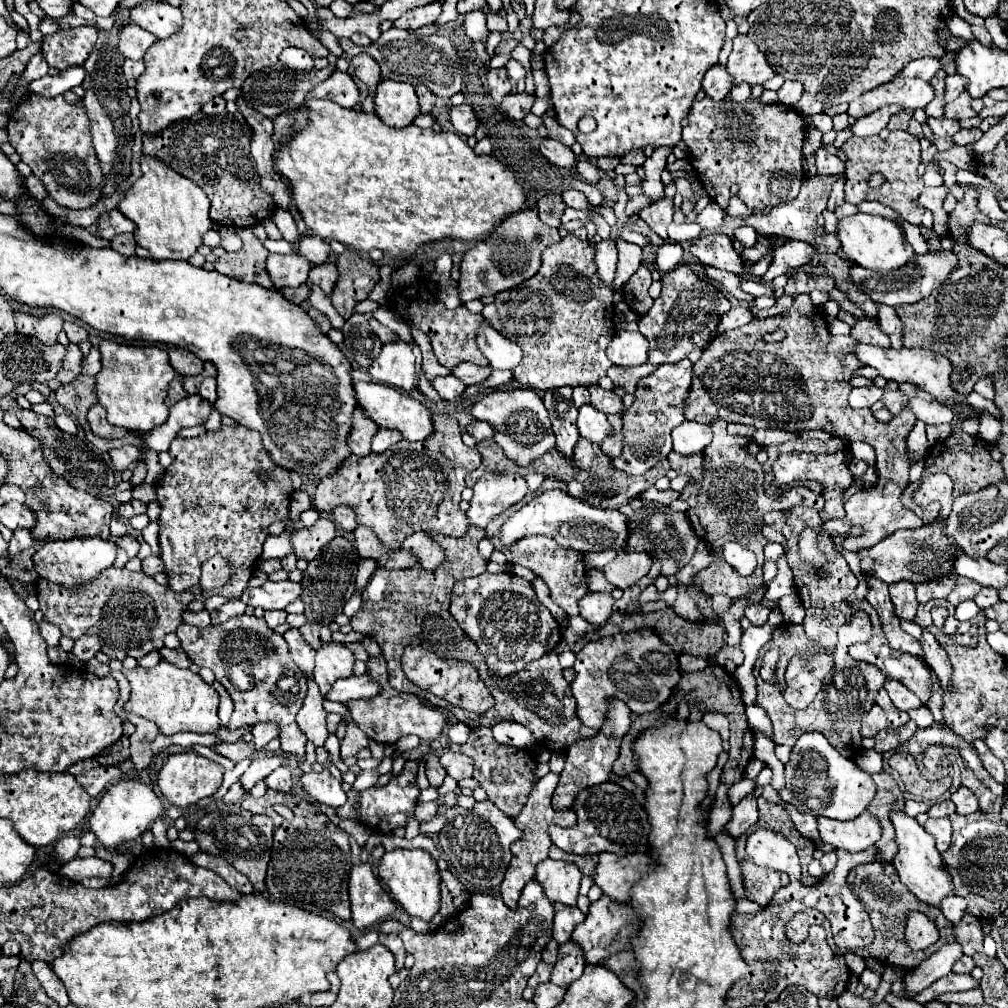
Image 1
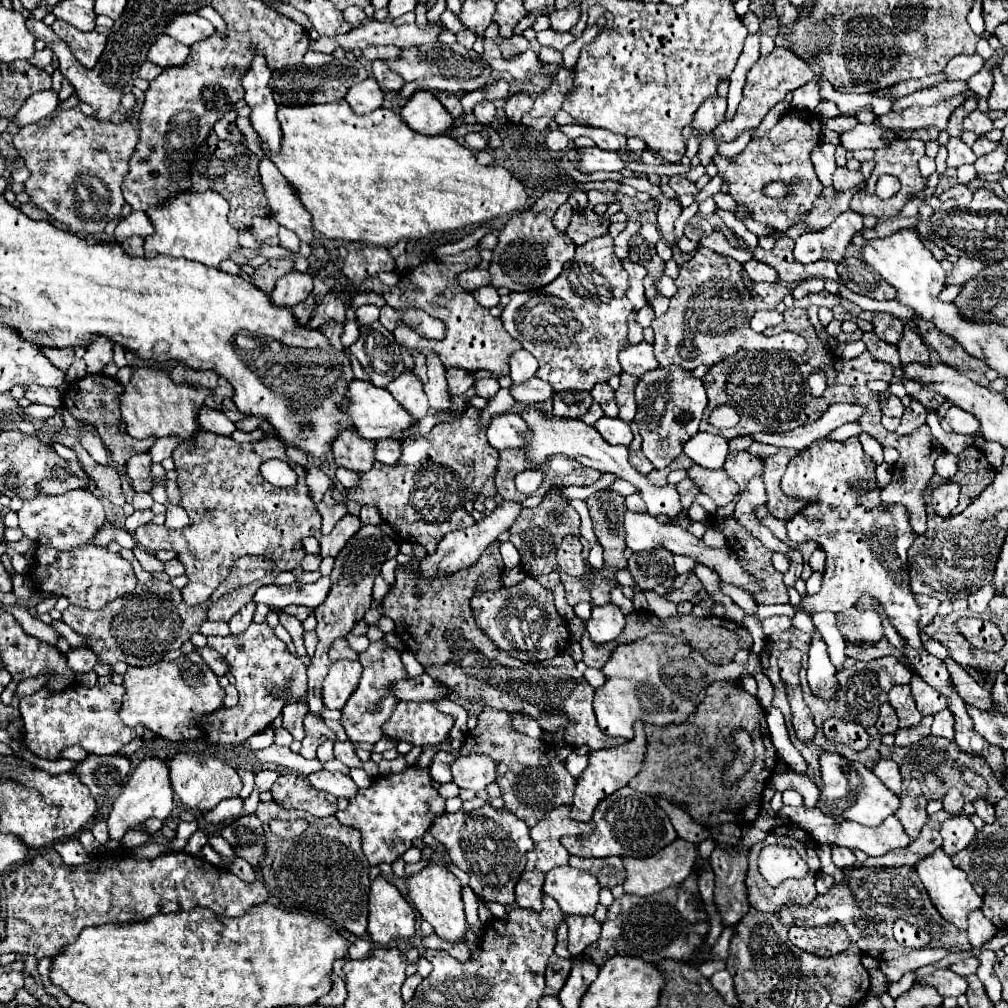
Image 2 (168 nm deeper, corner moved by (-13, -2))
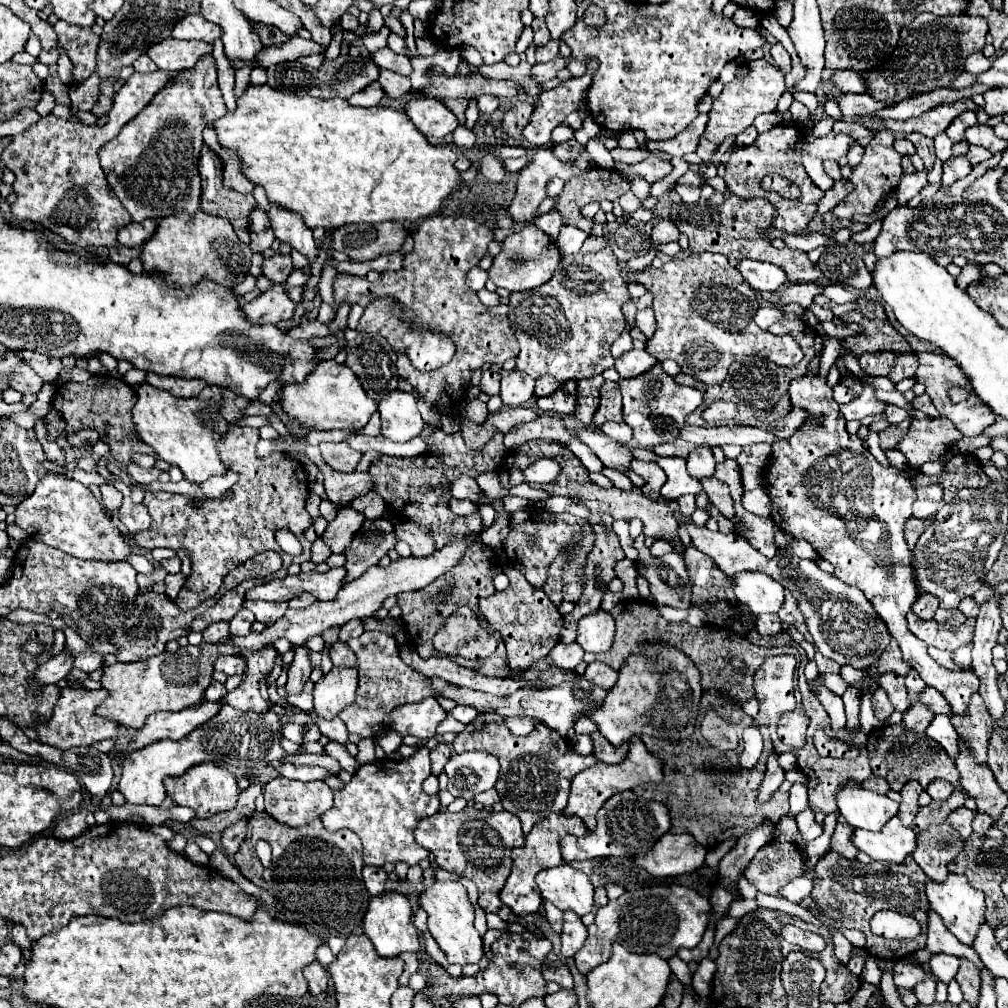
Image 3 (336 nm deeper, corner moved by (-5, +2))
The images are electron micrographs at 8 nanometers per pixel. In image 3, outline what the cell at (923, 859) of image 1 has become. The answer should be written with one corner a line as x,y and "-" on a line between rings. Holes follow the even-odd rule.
950,874
950,878
946,882
930,882
926,880
926,894
930,900
930,908
940,914
940,918
944,920
946,928
966,946
974,944
974,938
978,934
978,928
986,922
984,920
984,910
986,910
986,902
984,902
984,894
974,890
968,880
964,876
958,874

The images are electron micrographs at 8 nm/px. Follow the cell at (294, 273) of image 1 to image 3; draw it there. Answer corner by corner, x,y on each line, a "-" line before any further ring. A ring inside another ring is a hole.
276,284
256,300
244,306
244,316
250,324
278,324
294,316
294,302
284,294
284,286

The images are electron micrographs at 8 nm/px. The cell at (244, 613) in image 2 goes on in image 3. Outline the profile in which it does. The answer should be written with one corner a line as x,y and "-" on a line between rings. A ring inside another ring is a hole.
248,608
238,610
238,614
230,620
230,634
232,636
248,636
252,632
252,624
256,622
254,614

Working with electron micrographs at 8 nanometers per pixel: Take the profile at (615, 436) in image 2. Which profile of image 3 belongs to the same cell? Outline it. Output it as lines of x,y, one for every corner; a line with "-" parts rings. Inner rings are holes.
606,422
606,426
602,426
602,432
616,442
622,442
622,444
632,442
632,428
626,422

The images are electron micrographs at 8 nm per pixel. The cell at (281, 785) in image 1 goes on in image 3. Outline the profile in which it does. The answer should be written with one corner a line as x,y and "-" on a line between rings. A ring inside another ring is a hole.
282,776
264,786
266,812
288,826
304,826
320,818
332,806
332,790
320,782
300,782

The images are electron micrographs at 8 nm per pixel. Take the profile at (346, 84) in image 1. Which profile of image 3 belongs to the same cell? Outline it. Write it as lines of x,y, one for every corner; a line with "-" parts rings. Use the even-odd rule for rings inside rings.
372,82
370,86
366,86
366,90
360,90
360,92
352,94
348,98
348,102
354,104
354,106
378,106
382,96
384,96
382,86
378,82

